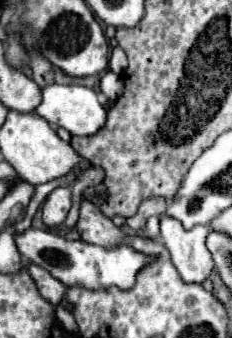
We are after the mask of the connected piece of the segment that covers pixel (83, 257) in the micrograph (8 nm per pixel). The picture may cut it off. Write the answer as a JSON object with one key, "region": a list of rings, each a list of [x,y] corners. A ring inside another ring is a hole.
{"region":[[[28,229],[22,235],[16,235],[18,251],[24,259],[32,261],[34,265],[46,269],[52,277],[56,277],[60,283],[72,287],[84,287],[84,289],[106,289],[106,287],[118,287],[122,291],[128,291],[134,287],[138,273],[142,267],[150,265],[156,255],[146,255],[142,251],[134,251],[130,245],[118,245],[118,247],[98,247],[86,241],[68,241],[64,235],[56,231],[42,231],[42,229]]]}

